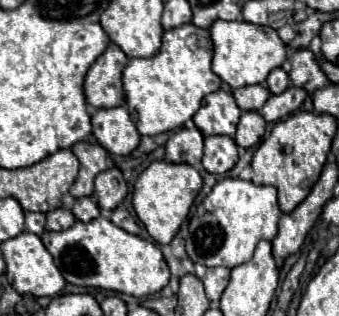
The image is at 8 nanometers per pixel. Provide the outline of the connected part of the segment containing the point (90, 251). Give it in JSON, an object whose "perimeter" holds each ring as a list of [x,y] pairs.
{"perimeter":[[[98,216],[90,222],[74,222],[74,226],[60,232],[46,230],[40,238],[66,282],[124,292],[138,298],[154,294],[168,284],[170,270],[160,248],[150,240],[114,226],[104,216]]]}

